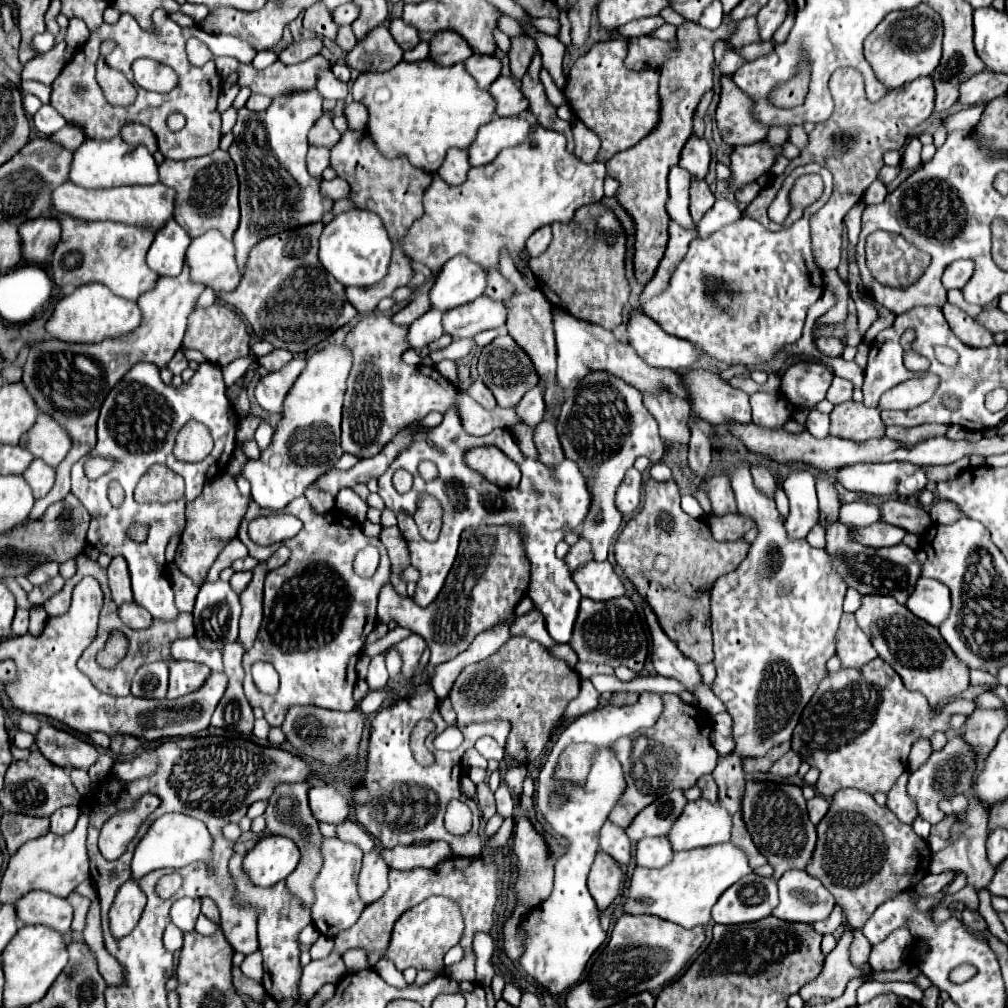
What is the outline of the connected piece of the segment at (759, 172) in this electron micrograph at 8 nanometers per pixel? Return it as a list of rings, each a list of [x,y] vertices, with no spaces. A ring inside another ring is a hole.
[[[765,142],[737,146],[731,154],[731,176],[727,180],[729,190],[735,192],[745,184],[755,182],[773,166],[777,154],[781,154],[781,148],[769,148]]]

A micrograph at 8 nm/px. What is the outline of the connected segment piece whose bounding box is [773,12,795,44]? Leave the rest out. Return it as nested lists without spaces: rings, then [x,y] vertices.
[[[791,12],[787,18],[785,18],[785,22],[777,28],[777,32],[775,32],[775,36],[773,36],[773,40],[777,42],[777,44],[783,44],[785,40],[787,40],[787,36],[789,36],[789,30],[793,28],[793,22],[795,22],[795,14]]]

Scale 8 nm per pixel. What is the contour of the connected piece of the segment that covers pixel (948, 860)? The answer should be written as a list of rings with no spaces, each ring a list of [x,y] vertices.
[[[971,798],[969,800],[969,806],[963,814],[959,814],[959,818],[965,818],[969,822],[969,830],[965,830],[961,834],[961,838],[957,838],[953,844],[949,844],[947,848],[939,850],[937,854],[933,854],[933,860],[931,860],[931,866],[929,866],[929,872],[931,874],[939,874],[939,872],[945,872],[945,870],[961,870],[965,876],[967,876],[967,884],[973,886],[977,892],[987,888],[993,874],[995,874],[995,868],[989,864],[987,860],[987,852],[985,852],[985,840],[987,840],[987,820],[989,820],[989,812],[975,800]]]

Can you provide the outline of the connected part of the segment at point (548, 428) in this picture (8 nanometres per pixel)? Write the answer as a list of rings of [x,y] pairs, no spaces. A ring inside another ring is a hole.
[[[543,418],[535,428],[533,428],[533,442],[539,452],[539,460],[547,466],[555,466],[565,460],[563,448],[559,444],[557,432],[555,432],[555,422],[549,418]]]

